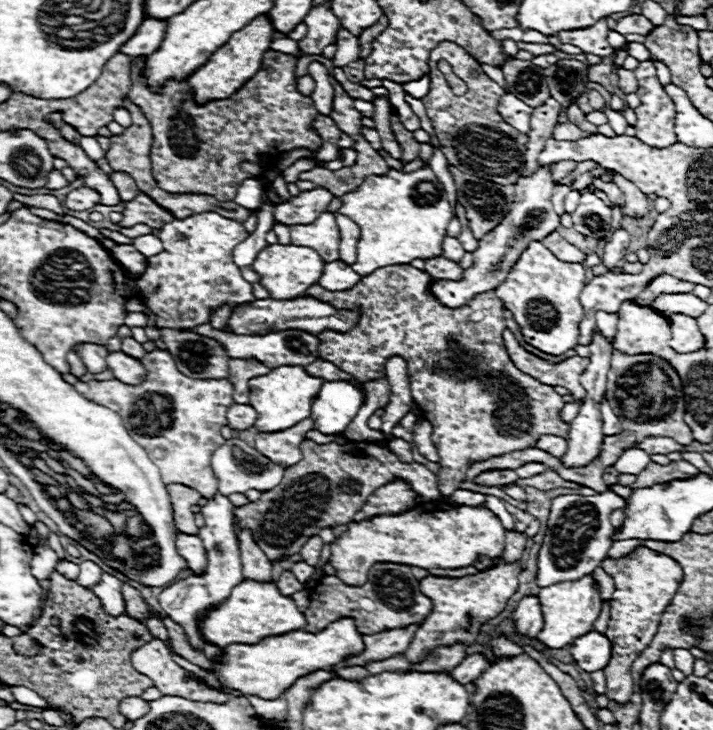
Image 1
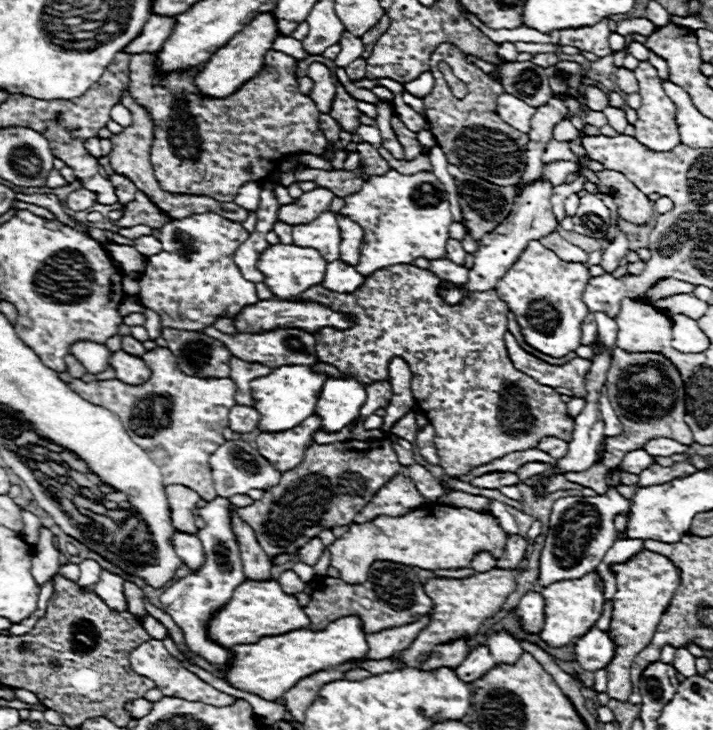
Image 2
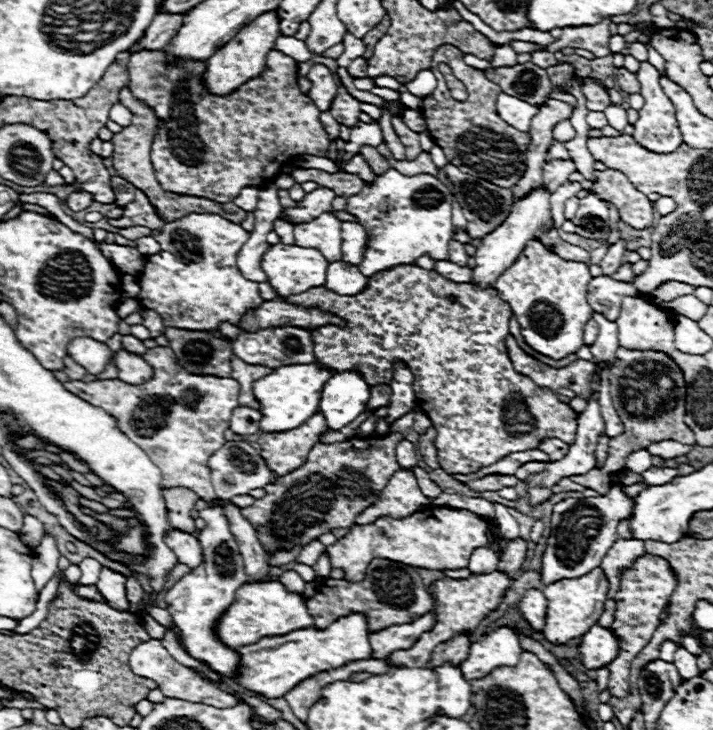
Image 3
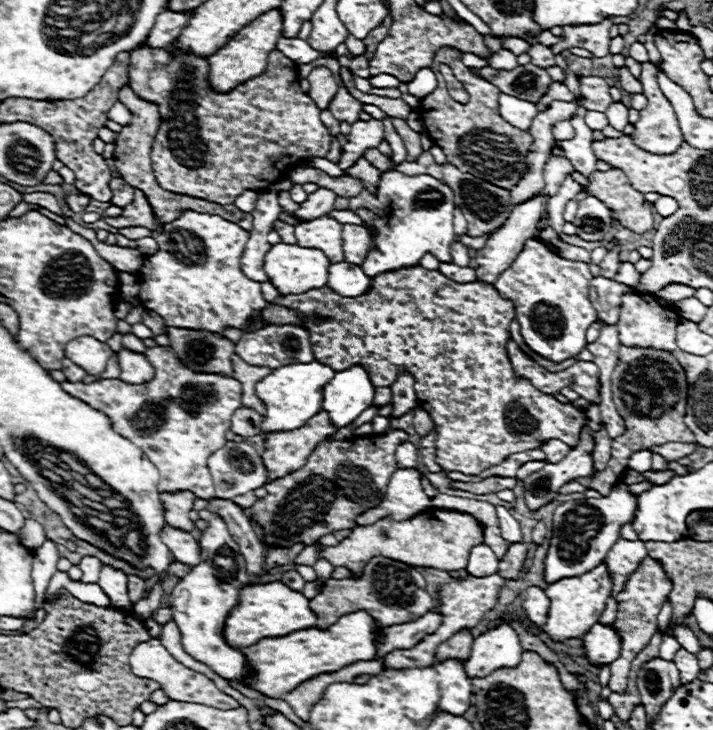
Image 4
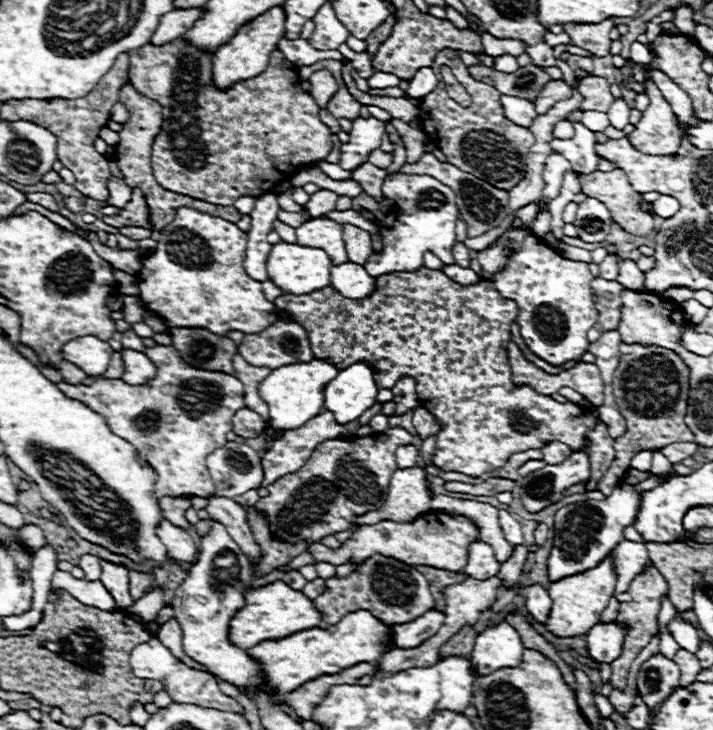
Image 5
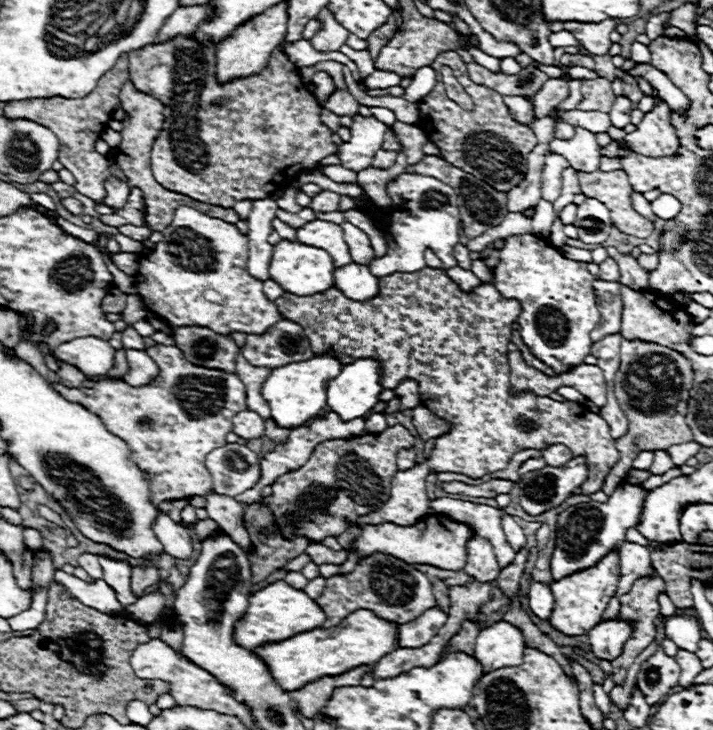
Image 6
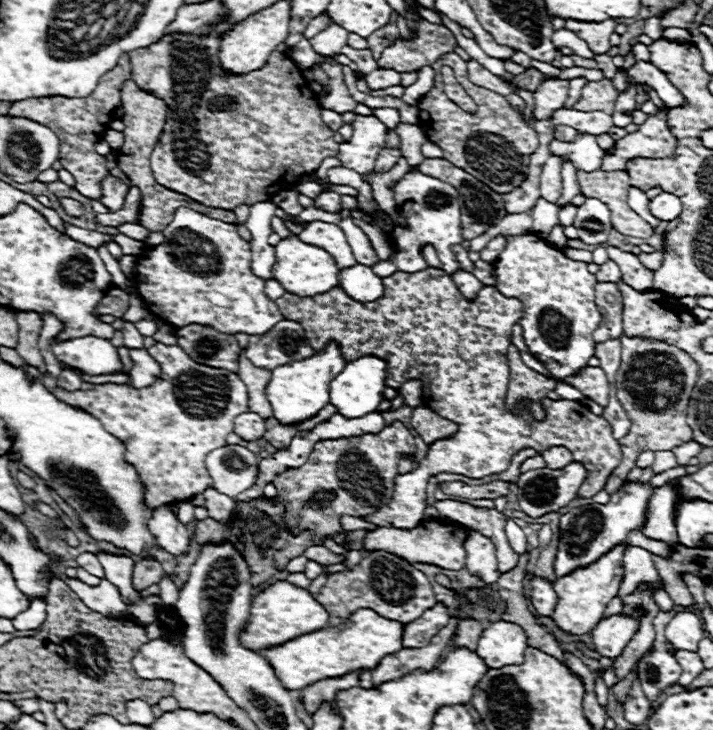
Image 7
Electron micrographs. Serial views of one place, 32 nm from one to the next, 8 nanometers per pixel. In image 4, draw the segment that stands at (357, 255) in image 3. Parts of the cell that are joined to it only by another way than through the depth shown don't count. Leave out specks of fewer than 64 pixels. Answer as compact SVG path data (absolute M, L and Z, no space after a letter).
M342 224L342 240L344 240L344 260L346 262L364 262L370 250L370 232L364 226Z

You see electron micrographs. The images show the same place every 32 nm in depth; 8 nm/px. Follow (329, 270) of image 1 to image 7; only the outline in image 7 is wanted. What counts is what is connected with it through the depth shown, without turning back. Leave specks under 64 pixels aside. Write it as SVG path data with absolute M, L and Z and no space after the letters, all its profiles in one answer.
M362 264L340 270L340 288L358 302L372 302L384 296L382 278Z

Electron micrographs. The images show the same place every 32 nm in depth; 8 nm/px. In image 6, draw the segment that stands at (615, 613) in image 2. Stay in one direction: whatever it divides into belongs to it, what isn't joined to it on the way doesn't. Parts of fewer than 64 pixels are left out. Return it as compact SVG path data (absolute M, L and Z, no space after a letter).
M656 574L656 578L638 578L628 594L618 596L618 600L620 600L620 604L622 604L618 618L630 620L630 622L634 624L634 630L632 630L630 638L626 640L622 654L620 654L616 660L612 660L612 678L614 678L614 684L616 684L616 686L618 686L618 684L624 684L626 674L628 674L628 668L632 666L634 658L636 658L636 656L654 640L654 636L656 636L656 624L654 624L654 620L658 618L658 612L660 612L660 604L658 604L658 594L660 594L660 592L666 592L666 584L664 584L664 580Z

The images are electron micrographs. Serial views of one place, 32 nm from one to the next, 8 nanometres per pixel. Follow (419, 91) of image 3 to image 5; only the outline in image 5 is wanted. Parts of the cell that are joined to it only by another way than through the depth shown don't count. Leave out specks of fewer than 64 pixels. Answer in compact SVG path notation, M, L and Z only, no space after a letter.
M420 68L420 70L414 74L414 78L410 80L408 90L406 90L406 96L420 100L420 98L424 98L426 94L430 94L430 92L436 88L436 84L438 84L438 78L436 78L434 70L432 70L432 68Z

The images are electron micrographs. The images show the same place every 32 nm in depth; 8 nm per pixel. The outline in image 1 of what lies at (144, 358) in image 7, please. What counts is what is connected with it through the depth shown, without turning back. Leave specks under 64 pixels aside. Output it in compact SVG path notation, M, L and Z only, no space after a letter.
M110 352L106 358L106 366L112 368L114 378L120 382L132 382L132 384L140 384L146 376L144 366L140 364L140 360L126 356L124 352Z

